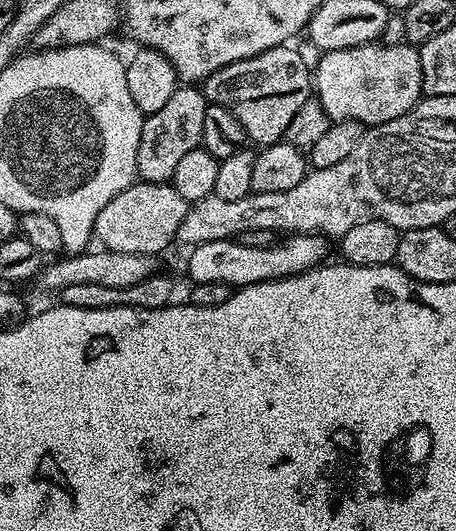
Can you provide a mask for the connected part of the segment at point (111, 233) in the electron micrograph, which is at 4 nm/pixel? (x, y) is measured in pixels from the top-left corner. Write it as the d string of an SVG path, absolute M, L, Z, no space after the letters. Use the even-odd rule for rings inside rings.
M136 182L130 184L117 198L109 198L105 206L101 206L101 214L97 214L95 219L95 230L93 233L96 241L100 240L102 247L108 252L120 252L121 254L145 254L155 256L163 252L170 246L179 235L179 227L185 218L189 202L177 194L177 190L172 188L170 183L148 184L146 182Z

